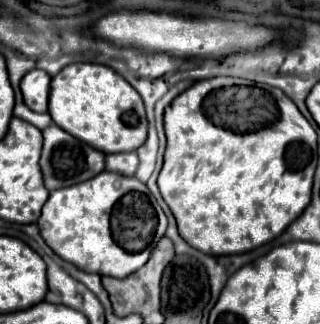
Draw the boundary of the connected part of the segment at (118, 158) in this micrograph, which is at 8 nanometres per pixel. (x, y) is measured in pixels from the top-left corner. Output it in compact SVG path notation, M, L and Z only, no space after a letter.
M124 152L124 154L108 154L106 156L106 170L116 172L122 176L134 176L138 168L138 154L136 152Z

